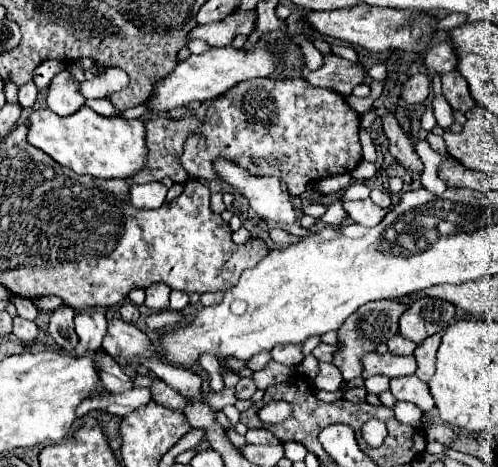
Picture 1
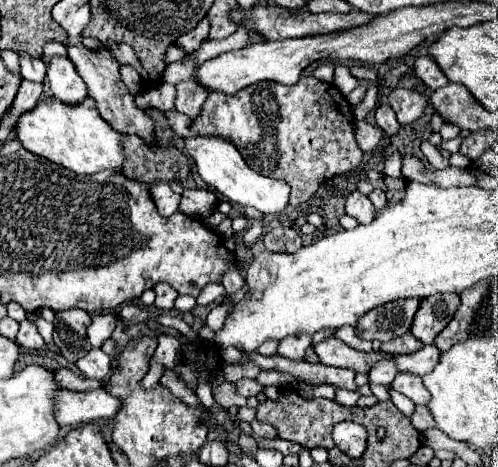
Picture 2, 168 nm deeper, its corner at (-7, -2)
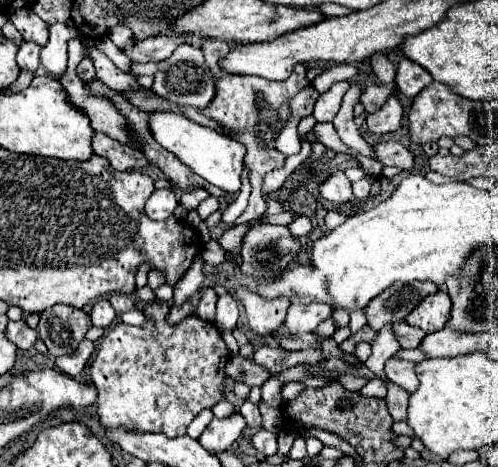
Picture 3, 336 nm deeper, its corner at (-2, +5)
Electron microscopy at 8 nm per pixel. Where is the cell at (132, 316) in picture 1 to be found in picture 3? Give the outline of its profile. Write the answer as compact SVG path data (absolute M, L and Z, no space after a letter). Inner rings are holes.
M111 295L109 301L111 301L113 309L117 311L117 315L123 315L125 311L135 309L135 301L133 301L129 295Z

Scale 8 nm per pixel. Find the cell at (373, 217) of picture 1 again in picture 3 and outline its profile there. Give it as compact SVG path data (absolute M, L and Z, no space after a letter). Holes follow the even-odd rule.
M333 173L321 187L319 193L323 199L327 199L333 205L343 205L351 203L355 199L351 181L345 177L345 173Z

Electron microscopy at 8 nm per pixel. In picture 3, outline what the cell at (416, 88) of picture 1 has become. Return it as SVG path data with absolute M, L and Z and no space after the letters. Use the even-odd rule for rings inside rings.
M389 97L385 101L385 105L379 109L379 113L375 115L367 115L367 127L371 133L377 135L385 135L391 131L397 131L401 125L401 117L403 117L403 103L399 101L399 97ZM371 121L377 121L375 125L371 125Z

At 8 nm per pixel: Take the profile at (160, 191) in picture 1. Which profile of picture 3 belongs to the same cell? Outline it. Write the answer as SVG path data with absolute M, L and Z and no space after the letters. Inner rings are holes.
M155 189L153 195L147 199L145 213L151 219L167 219L169 215L173 215L175 207L177 207L177 197L173 189Z

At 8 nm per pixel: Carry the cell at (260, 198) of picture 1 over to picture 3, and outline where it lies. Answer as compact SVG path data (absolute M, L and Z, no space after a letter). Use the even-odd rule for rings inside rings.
M153 111L149 127L151 127L153 137L159 141L159 145L165 147L167 151L175 153L199 177L203 177L205 181L209 181L211 185L215 185L227 193L239 193L243 157L245 157L245 147L239 141L235 141L215 129L203 127L183 115L167 113L167 111Z

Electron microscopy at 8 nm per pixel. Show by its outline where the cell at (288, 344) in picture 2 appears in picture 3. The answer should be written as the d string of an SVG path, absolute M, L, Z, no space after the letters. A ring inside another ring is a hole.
M313 303L313 305L291 305L287 311L285 321L281 327L289 335L299 335L299 333L309 333L315 331L321 321L331 317L331 307L323 303Z

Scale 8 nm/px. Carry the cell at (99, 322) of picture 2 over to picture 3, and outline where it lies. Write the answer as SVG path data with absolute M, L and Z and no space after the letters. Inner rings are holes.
M101 299L91 309L91 323L95 327L109 327L115 319L115 309L111 309L111 303L107 299Z

